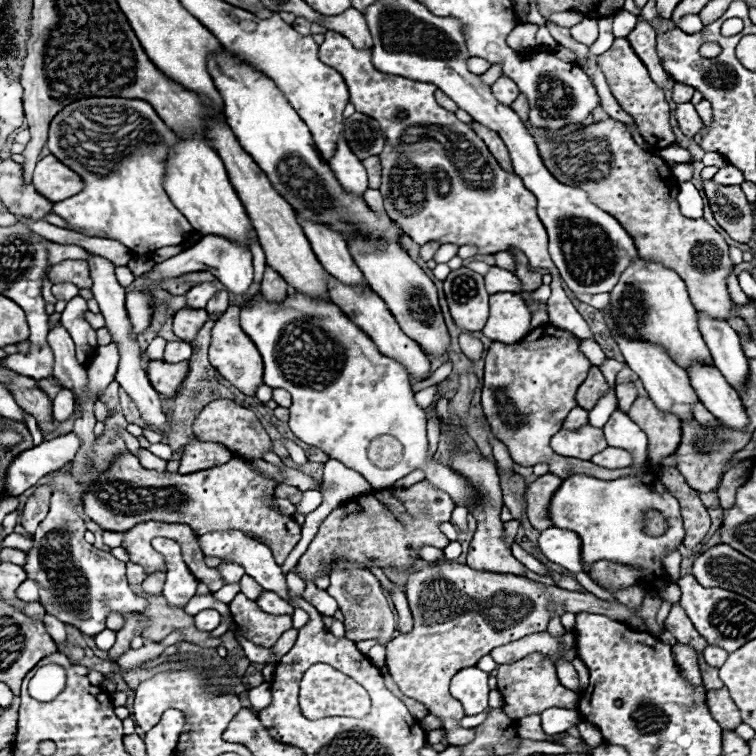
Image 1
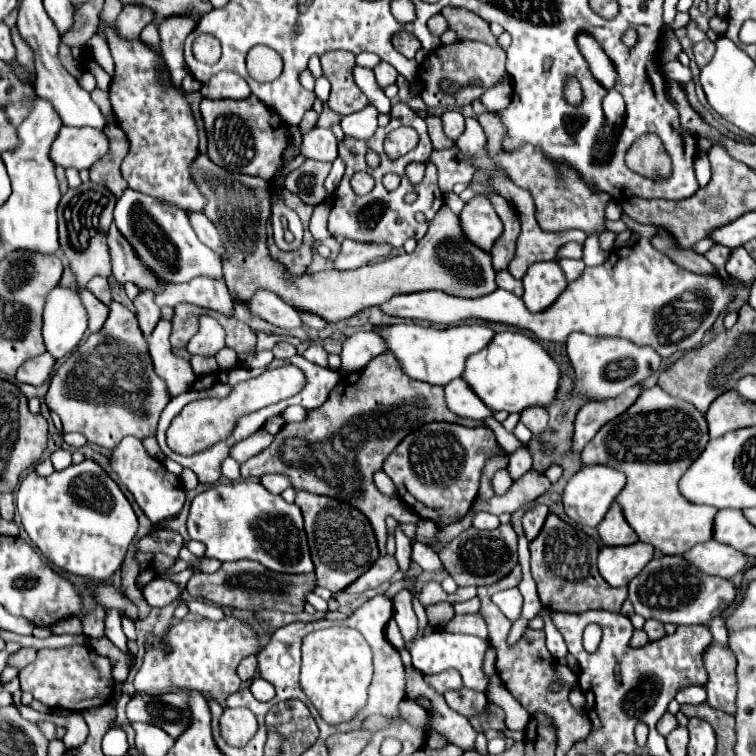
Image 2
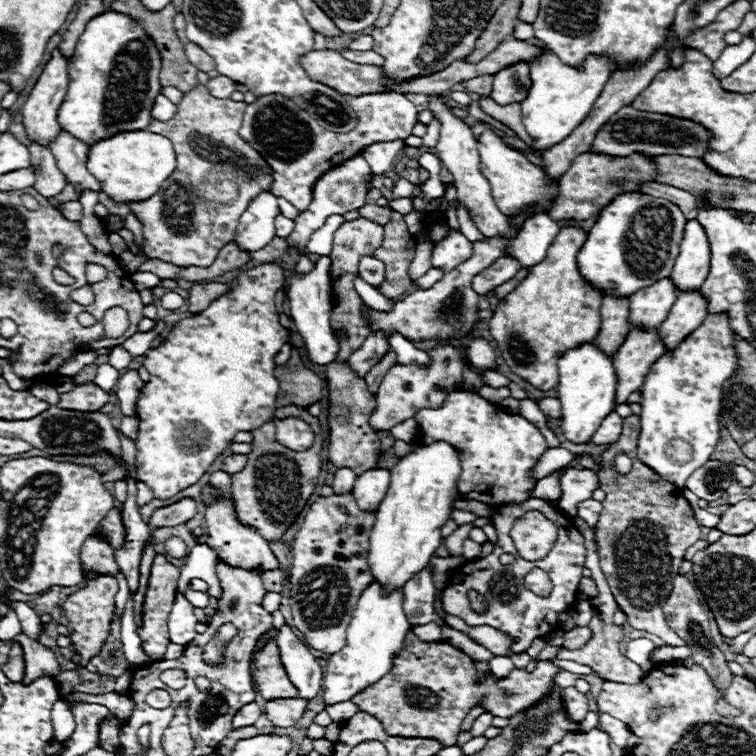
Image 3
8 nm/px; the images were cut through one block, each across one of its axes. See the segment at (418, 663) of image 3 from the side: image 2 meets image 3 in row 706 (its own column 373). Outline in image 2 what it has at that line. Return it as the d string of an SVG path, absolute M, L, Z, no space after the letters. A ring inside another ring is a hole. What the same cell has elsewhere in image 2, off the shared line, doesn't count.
M386 352L386 354L372 358L370 364L366 368L362 368L360 372L342 376L340 382L330 392L328 400L320 408L308 410L308 420L284 424L284 428L274 436L274 442L264 452L260 452L258 456L254 456L242 464L242 478L260 478L264 474L286 474L292 480L292 486L296 490L304 488L308 492L320 492L320 494L326 494L332 498L340 498L340 500L352 504L354 508L360 508L360 512L364 512L368 516L368 520L376 532L380 554L386 554L386 536L388 536L386 522L384 522L386 516L394 516L398 522L418 522L420 516L412 508L408 508L402 500L384 496L374 486L372 474L382 468L382 462L386 460L386 456L400 444L400 440L408 432L416 430L420 424L442 422L442 420L462 424L462 426L486 426L482 420L468 420L468 418L460 418L454 412L450 412L444 402L442 386L432 386L432 384L424 384L424 382L410 378L400 368L394 354Z

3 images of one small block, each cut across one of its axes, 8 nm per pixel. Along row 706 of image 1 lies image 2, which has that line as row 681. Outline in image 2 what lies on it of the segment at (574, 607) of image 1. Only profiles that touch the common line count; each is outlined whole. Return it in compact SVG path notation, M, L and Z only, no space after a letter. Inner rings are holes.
M440 672L440 674L432 674L432 676L424 676L428 684L432 684L438 692L446 692L446 690L458 690L462 688L462 678L458 672Z

